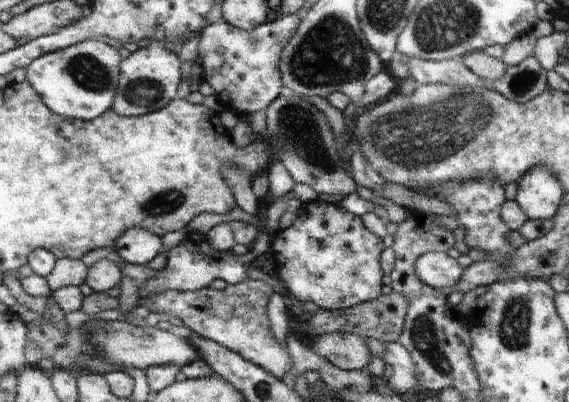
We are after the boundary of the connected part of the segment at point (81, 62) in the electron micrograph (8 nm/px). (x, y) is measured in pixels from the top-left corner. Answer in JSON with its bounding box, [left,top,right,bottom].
[26,39,121,120]

